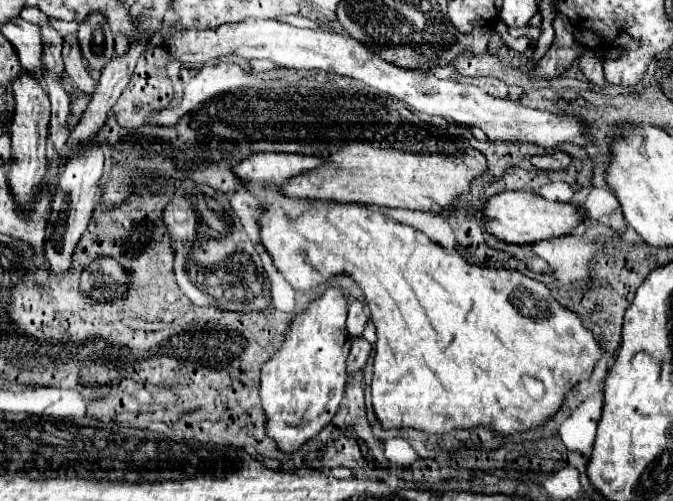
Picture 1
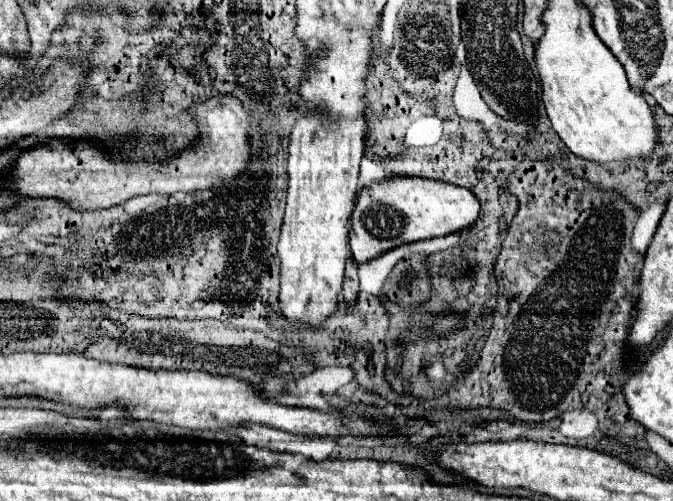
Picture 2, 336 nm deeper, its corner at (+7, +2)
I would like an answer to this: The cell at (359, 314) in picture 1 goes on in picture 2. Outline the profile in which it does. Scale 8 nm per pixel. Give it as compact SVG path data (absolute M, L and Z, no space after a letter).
M420 176L382 180L380 184L358 194L356 210L352 214L350 252L356 264L364 264L394 246L448 236L470 228L478 214L480 202L468 188Z

